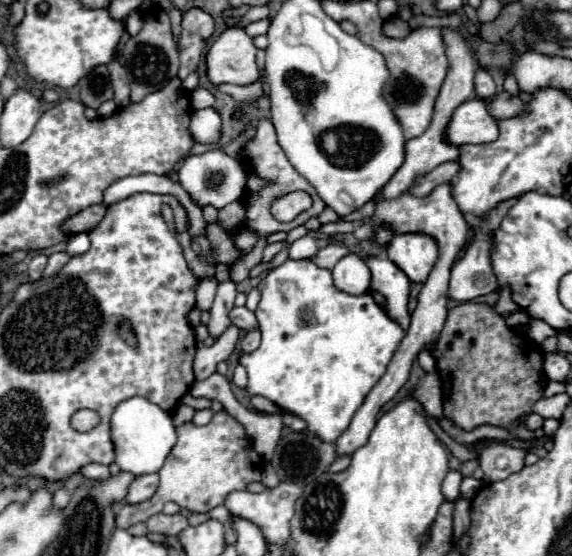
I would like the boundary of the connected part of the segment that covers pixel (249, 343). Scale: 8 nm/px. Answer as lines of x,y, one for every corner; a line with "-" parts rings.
249,330
245,334
245,338
241,340
241,350
245,354
251,354
251,352
255,352
259,348
259,344
261,344
261,332
259,330

